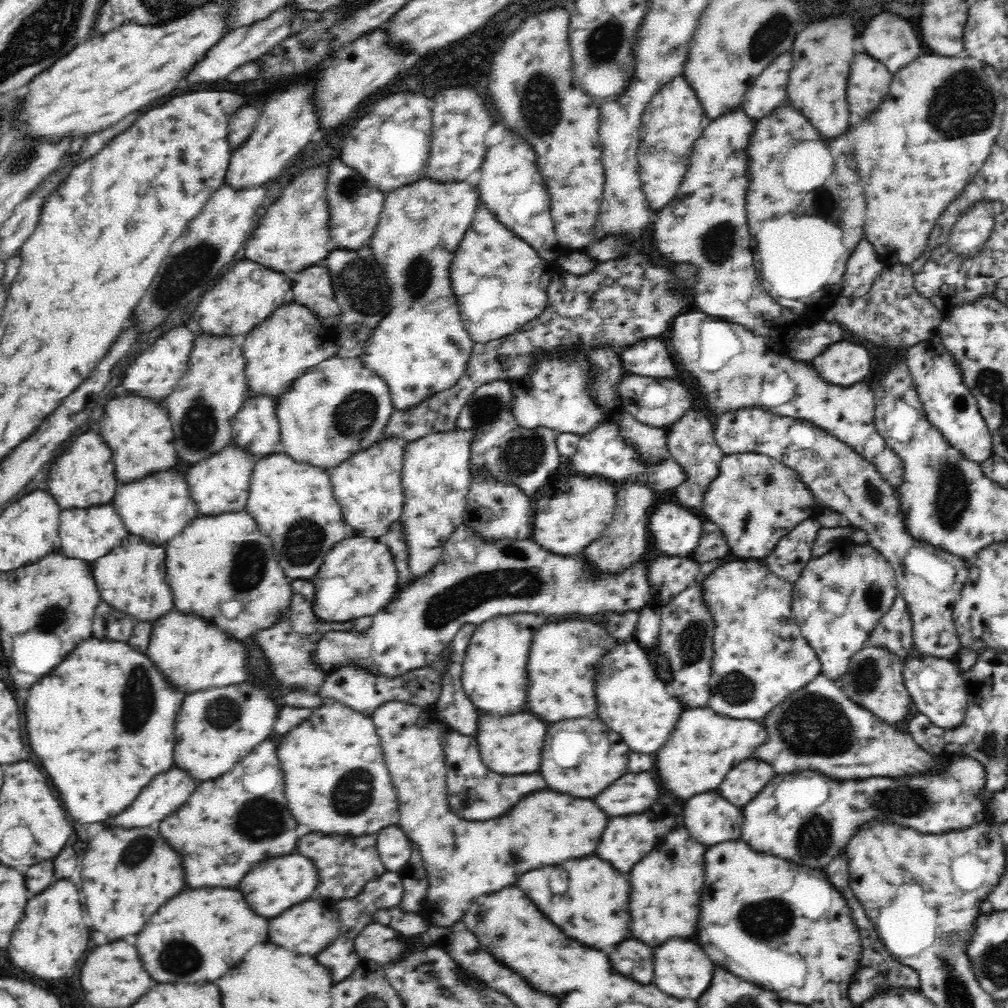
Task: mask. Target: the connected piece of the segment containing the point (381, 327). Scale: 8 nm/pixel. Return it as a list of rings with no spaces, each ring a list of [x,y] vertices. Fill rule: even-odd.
[[[424,177],[404,184],[386,194],[385,203],[378,226],[375,228],[369,246],[373,248],[374,256],[382,264],[385,276],[391,288],[391,309],[388,315],[377,324],[368,346],[359,357],[366,368],[374,371],[390,386],[393,406],[408,408],[412,404],[422,402],[424,398],[450,389],[455,386],[464,374],[473,355],[475,342],[466,330],[459,311],[459,303],[453,296],[450,271],[454,254],[458,250],[460,240],[470,228],[477,208],[482,205],[481,192],[477,186],[472,186],[464,180],[434,180]]]

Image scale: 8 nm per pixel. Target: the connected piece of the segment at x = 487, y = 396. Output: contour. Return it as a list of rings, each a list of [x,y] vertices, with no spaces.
[[[509,380],[484,384],[478,388],[464,408],[459,412],[457,428],[478,429],[471,444],[472,473],[485,468],[490,476],[513,481],[518,488],[524,488],[532,497],[535,493],[555,481],[560,457],[554,438],[556,433],[548,428],[526,429],[518,426],[510,412],[510,400],[514,398],[515,387]]]

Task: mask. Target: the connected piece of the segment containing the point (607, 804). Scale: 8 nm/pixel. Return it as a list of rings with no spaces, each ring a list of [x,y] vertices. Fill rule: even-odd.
[[[652,772],[626,774],[606,788],[602,796],[594,798],[594,802],[602,804],[602,810],[610,816],[638,814],[648,810],[660,798],[660,792],[660,784]]]

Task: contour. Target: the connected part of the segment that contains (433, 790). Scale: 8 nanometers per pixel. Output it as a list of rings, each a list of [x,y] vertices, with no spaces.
[[[390,701],[379,706],[372,714],[372,720],[377,728],[378,736],[381,740],[382,748],[384,748],[385,761],[389,767],[389,773],[393,780],[393,788],[397,792],[397,800],[399,801],[399,814],[400,822],[398,827],[402,829],[404,835],[411,841],[411,843],[419,849],[419,854],[423,859],[423,867],[426,868],[429,878],[429,886],[427,888],[426,900],[423,902],[423,915],[430,921],[431,924],[439,925],[441,927],[452,926],[454,922],[462,919],[462,913],[467,910],[476,898],[479,898],[482,894],[488,894],[492,892],[498,892],[510,884],[514,884],[524,872],[530,872],[534,868],[540,868],[540,866],[546,866],[546,864],[560,864],[568,858],[584,858],[584,856],[590,856],[594,854],[596,846],[600,844],[600,838],[604,834],[604,828],[608,824],[608,816],[592,802],[592,800],[582,800],[582,798],[572,798],[572,796],[566,796],[566,794],[558,794],[558,792],[550,792],[550,790],[540,790],[540,792],[534,792],[530,796],[526,796],[522,802],[518,802],[518,806],[508,812],[506,816],[502,818],[496,818],[496,820],[487,821],[469,821],[462,817],[459,817],[454,811],[450,811],[448,807],[448,791],[446,786],[447,766],[445,759],[445,752],[442,744],[443,730],[440,723],[436,719],[432,719],[429,712],[423,710],[422,707],[403,703],[400,701]]]

